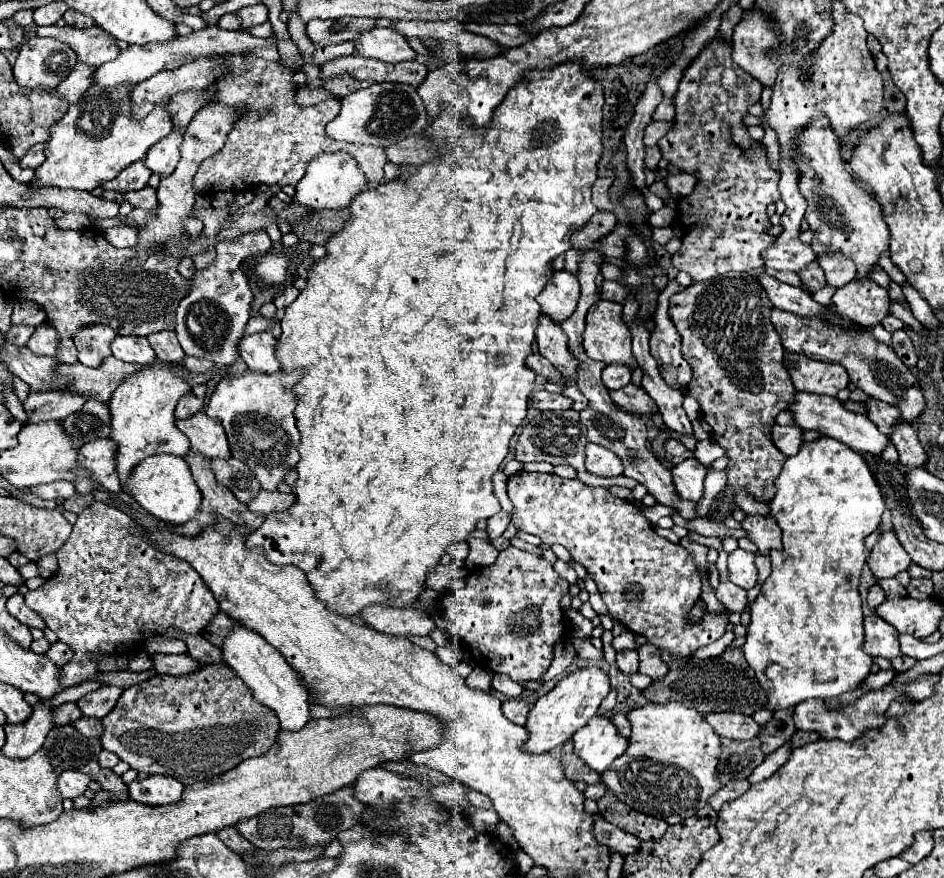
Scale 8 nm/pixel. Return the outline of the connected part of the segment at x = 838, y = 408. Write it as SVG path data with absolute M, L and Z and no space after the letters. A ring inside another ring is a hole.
M795 391L793 403L787 407L787 411L791 411L795 425L799 425L801 429L815 429L821 435L837 439L837 441L845 443L847 447L851 447L853 451L863 453L863 455L867 455L867 453L869 455L879 455L889 443L889 439L883 433L879 433L879 429L875 427L873 421L869 421L867 415L863 417L863 415L855 415L855 413L847 411L837 397Z

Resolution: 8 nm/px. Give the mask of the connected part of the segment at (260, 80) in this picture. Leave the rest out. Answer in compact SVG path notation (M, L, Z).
M225 55L225 59L229 69L211 85L209 91L213 91L213 95L209 101L243 109L243 113L233 123L225 147L215 157L203 161L195 173L193 185L199 195L211 191L241 193L263 183L279 187L297 185L311 159L319 153L335 151L349 153L373 185L383 179L383 165L387 163L383 147L339 143L325 135L325 125L339 115L339 99L327 99L311 107L301 107L295 103L293 73L283 69L283 65L265 59L247 59L243 55Z

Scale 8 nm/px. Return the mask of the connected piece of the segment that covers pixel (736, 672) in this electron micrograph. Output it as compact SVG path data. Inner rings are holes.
M735 637L731 647L719 657L711 659L687 659L685 663L673 667L663 681L653 681L643 695L655 703L679 701L687 707L697 709L699 713L719 713L719 711L737 711L743 715L753 715L753 711L763 709L767 703L767 693L755 681L755 671L747 665L743 657L743 641L745 637Z

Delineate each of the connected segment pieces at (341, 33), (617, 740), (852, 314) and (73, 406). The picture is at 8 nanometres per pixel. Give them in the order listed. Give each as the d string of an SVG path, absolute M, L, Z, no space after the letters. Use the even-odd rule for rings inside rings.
M341 17L341 19L315 19L309 21L307 31L309 39L317 45L331 45L331 43L345 43L359 37L359 33L373 29L375 19L363 17Z
M601 713L591 717L591 721L573 735L573 743L575 753L595 773L603 773L627 749L627 737L617 731L609 715Z
M853 279L835 291L833 305L841 317L863 327L873 327L889 313L889 295L887 289L879 287L875 281Z
M29 393L23 409L27 413L29 423L41 421L63 421L67 415L79 411L89 397L75 395L75 393Z

